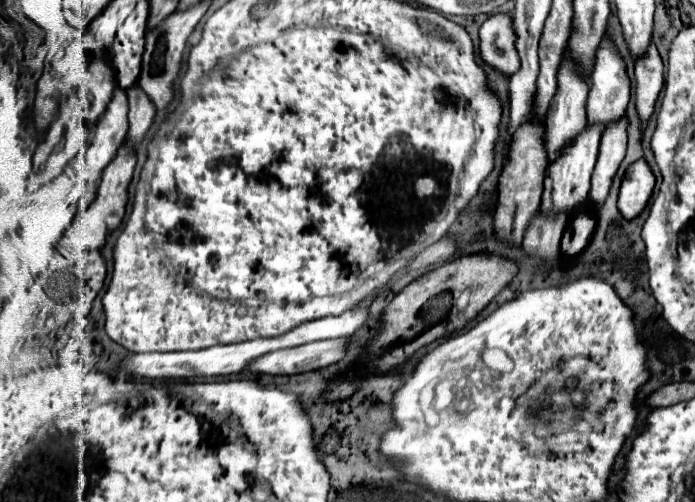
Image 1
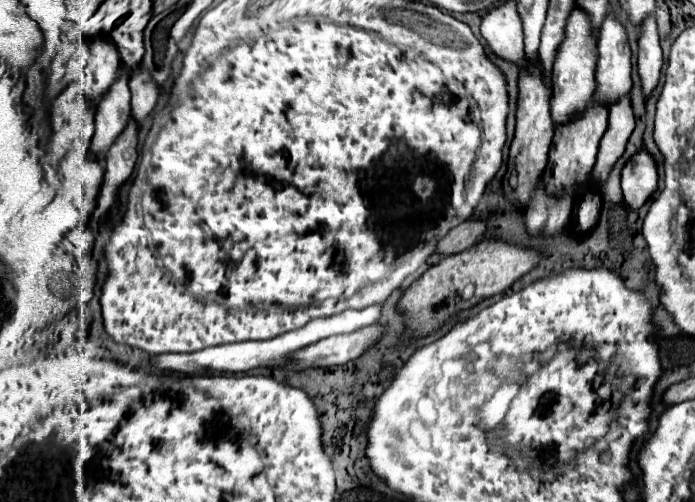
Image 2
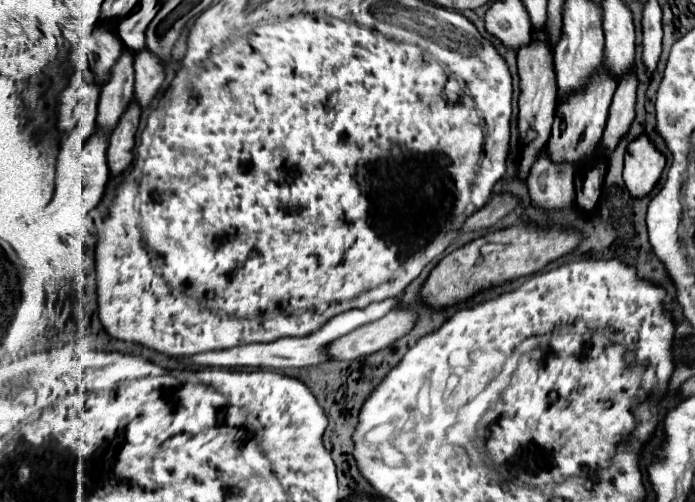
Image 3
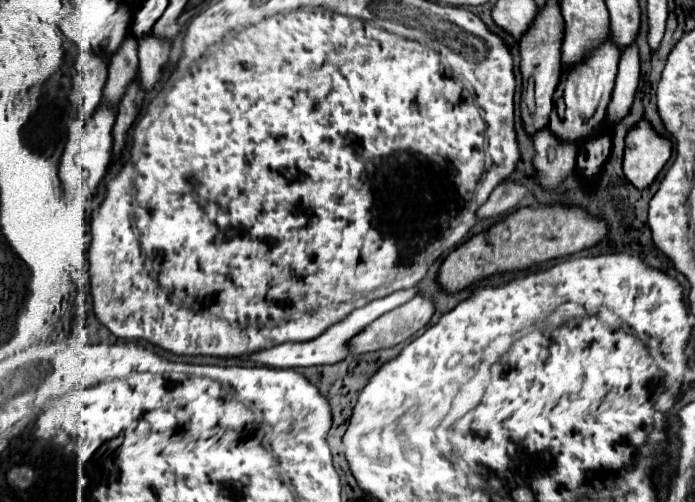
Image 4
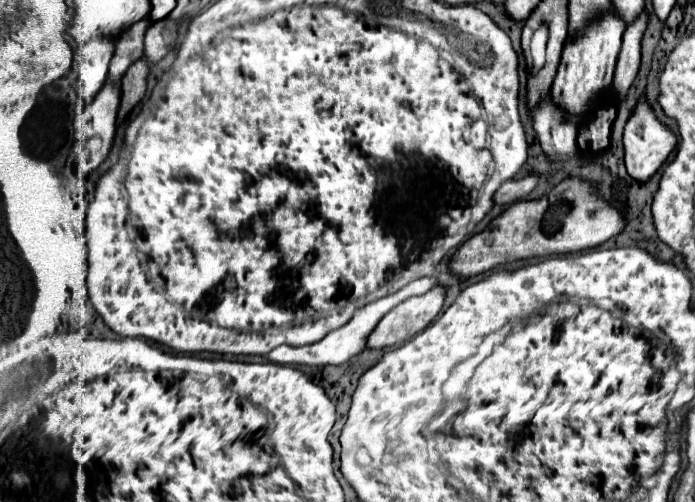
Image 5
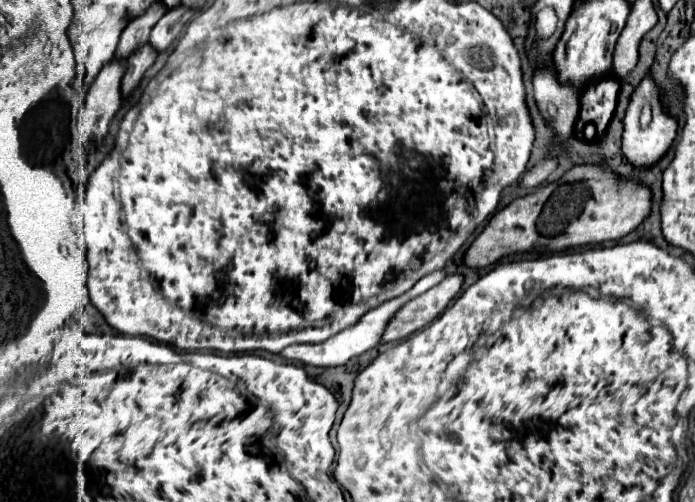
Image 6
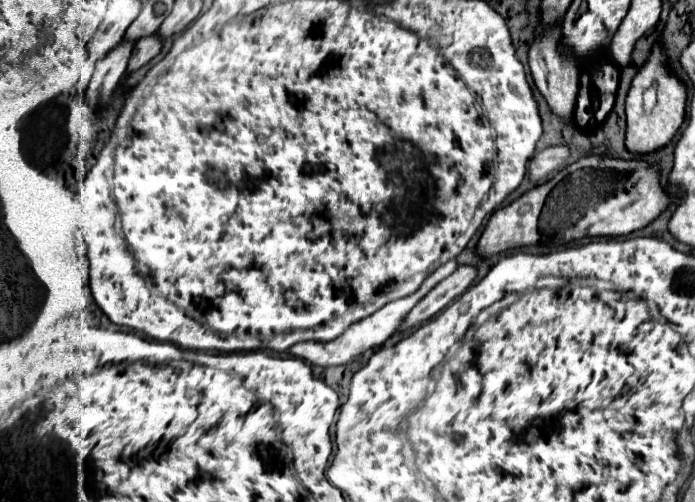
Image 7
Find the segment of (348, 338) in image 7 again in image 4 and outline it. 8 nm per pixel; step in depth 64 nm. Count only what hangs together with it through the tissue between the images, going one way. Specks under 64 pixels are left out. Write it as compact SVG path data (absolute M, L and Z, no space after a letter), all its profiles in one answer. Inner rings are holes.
M416 286L414 288L408 288L408 290L400 290L400 292L394 292L386 298L378 298L362 308L356 308L352 310L344 320L332 324L328 330L324 330L320 336L312 338L312 340L306 340L306 342L284 342L284 344L276 344L272 348L264 348L264 350L258 350L258 352L252 352L252 354L244 354L242 358L244 360L250 360L254 364L262 364L262 366L272 366L272 368L300 368L300 366L316 366L316 364L334 364L336 360L344 360L348 356L348 340L352 336L356 336L356 332L360 332L360 328L366 328L368 324L372 324L372 320L380 318L384 312L390 312L392 308L412 300L416 296Z

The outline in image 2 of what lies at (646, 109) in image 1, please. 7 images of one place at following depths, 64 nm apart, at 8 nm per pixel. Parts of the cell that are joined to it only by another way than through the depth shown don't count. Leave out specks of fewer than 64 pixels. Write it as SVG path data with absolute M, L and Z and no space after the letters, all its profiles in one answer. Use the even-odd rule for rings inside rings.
M652 16L644 22L642 36L638 40L638 76L642 82L644 102L652 96L654 88L658 86L660 72L662 72L662 48L658 42L656 22Z

